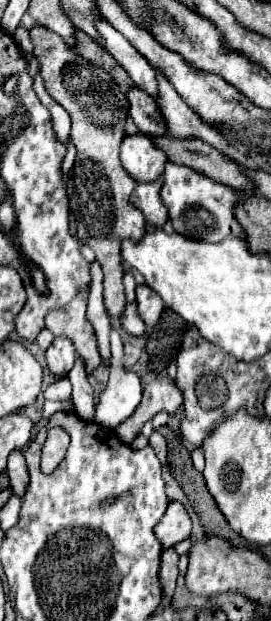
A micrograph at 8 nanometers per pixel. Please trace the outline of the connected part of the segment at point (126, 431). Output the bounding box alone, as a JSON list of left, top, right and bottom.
[115,372,183,444]

